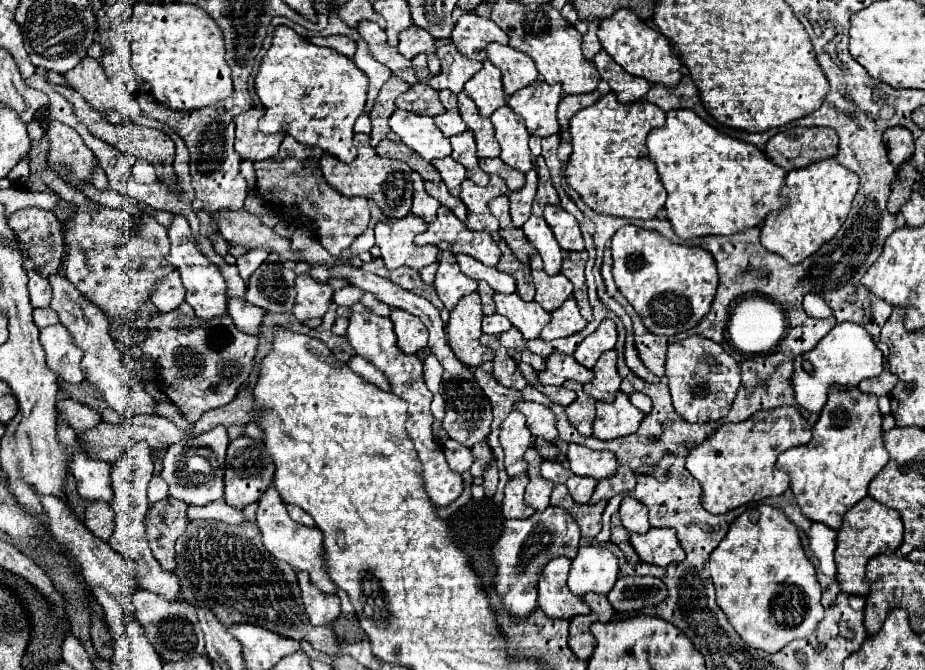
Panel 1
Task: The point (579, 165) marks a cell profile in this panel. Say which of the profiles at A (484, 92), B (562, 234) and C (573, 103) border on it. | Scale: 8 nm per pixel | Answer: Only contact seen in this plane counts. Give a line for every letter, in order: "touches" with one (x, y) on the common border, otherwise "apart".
A: apart
B: apart
C: touches (577, 112)

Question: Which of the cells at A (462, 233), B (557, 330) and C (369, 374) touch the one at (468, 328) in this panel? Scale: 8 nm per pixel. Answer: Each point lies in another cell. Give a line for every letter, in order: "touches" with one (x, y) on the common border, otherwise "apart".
A: apart
B: apart
C: apart

